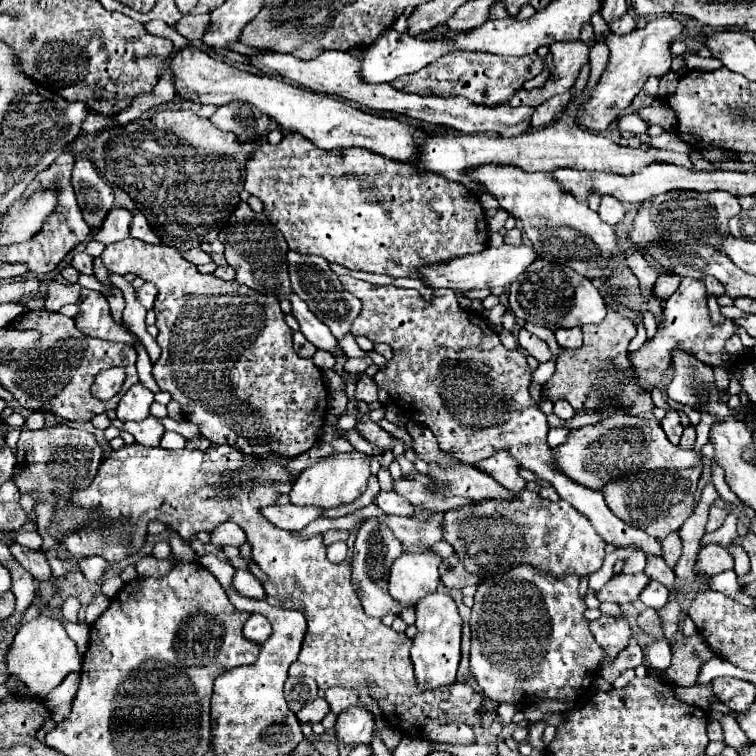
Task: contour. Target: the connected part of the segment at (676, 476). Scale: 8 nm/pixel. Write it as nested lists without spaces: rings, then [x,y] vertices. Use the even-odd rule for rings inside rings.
[[[703,464],[695,468],[681,468],[681,470],[651,470],[651,472],[637,472],[623,476],[615,484],[607,484],[603,488],[603,496],[607,506],[619,516],[625,524],[631,524],[635,528],[643,528],[649,536],[655,536],[663,540],[669,532],[675,532],[681,528],[683,520],[691,516],[695,508],[695,490],[697,482],[701,478]]]

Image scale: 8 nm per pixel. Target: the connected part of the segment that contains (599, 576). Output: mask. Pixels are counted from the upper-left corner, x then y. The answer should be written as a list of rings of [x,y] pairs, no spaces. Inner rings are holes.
[[[627,548],[627,550],[615,550],[615,552],[607,554],[603,566],[601,566],[597,572],[593,572],[593,574],[589,576],[589,586],[591,586],[593,590],[599,590],[599,588],[613,576],[613,564],[615,564],[615,560],[619,560],[619,558],[625,560],[631,552],[633,552],[633,550]]]

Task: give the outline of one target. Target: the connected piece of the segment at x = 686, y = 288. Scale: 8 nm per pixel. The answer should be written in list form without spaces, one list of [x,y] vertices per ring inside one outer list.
[[[683,278],[677,292],[667,298],[663,304],[663,320],[657,326],[657,332],[651,340],[647,340],[637,352],[629,352],[629,360],[635,372],[635,378],[639,380],[639,386],[645,392],[651,392],[655,386],[663,390],[663,378],[667,376],[673,360],[673,348],[679,346],[683,352],[693,354],[697,360],[709,364],[709,366],[731,366],[731,356],[725,354],[723,344],[729,336],[735,334],[733,322],[725,320],[721,326],[713,326],[709,320],[707,310],[707,294],[703,282],[695,278]]]

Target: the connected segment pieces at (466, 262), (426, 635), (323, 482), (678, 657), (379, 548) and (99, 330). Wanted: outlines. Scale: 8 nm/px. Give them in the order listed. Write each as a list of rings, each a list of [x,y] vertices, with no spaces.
[[[503,244],[499,248],[487,246],[479,254],[459,256],[447,264],[423,268],[423,280],[425,280],[425,284],[429,284],[429,288],[453,288],[453,290],[461,290],[461,292],[467,292],[473,288],[495,288],[495,286],[509,288],[537,258],[539,258],[537,252],[529,244],[521,244],[521,246]]]
[[[433,592],[431,596],[425,596],[415,606],[417,610],[417,636],[413,638],[411,648],[411,662],[415,666],[415,680],[421,690],[435,690],[439,686],[447,686],[455,682],[457,666],[461,658],[461,616],[457,612],[457,606],[453,598],[445,592]]]
[[[335,452],[331,456],[325,456],[311,464],[307,470],[303,470],[289,494],[291,502],[297,502],[301,506],[321,506],[321,508],[333,508],[341,504],[349,504],[355,498],[359,498],[365,492],[369,472],[369,456],[363,452]]]
[[[699,634],[685,636],[673,642],[671,648],[673,660],[671,666],[665,670],[665,674],[677,686],[695,686],[701,666],[717,656]]]
[[[369,518],[361,524],[357,540],[355,540],[355,550],[353,550],[353,586],[361,598],[361,604],[365,608],[365,614],[369,616],[385,616],[385,614],[399,614],[403,610],[403,604],[393,600],[387,594],[387,568],[391,568],[393,560],[403,554],[401,542],[393,536],[389,526],[381,518]]]
[[[83,290],[83,296],[79,300],[81,314],[75,318],[77,328],[93,338],[109,340],[109,342],[125,342],[125,344],[135,344],[133,336],[125,332],[125,328],[117,326],[111,318],[107,298],[101,292],[95,290]]]

